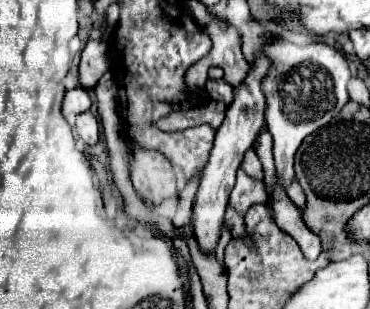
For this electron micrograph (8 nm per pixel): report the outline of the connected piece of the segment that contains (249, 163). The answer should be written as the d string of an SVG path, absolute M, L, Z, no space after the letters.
M250 148L246 154L244 154L242 168L244 168L244 172L246 172L250 178L262 180L262 162L260 162L260 158L256 156L256 152L254 152L252 148Z

